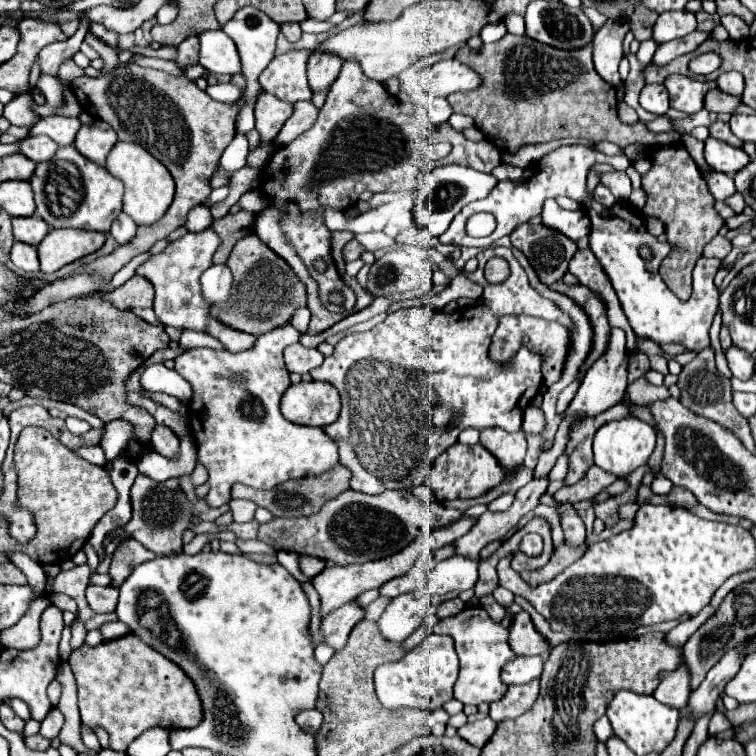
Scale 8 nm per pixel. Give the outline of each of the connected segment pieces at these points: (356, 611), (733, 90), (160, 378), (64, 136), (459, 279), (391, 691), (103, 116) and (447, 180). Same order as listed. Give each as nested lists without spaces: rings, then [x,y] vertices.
[[[349,602],[349,604],[333,610],[333,614],[323,618],[323,624],[321,624],[323,642],[329,644],[335,652],[343,650],[351,628],[363,618],[363,614],[365,612],[355,602]]]
[[[725,72],[717,78],[717,86],[719,90],[727,92],[727,94],[743,94],[743,88],[745,88],[745,80],[739,72]]]
[[[163,364],[149,366],[141,376],[141,386],[149,392],[165,392],[169,396],[175,396],[183,404],[191,402],[193,398],[191,384],[177,370],[169,370]]]
[[[49,116],[41,118],[29,132],[29,136],[45,134],[53,138],[59,146],[71,146],[75,142],[75,134],[79,132],[81,122],[79,118],[69,118],[69,116]]]
[[[455,276],[451,280],[451,284],[441,290],[439,294],[433,294],[431,298],[427,298],[427,306],[441,310],[445,304],[449,304],[451,300],[459,300],[459,298],[469,298],[469,300],[479,300],[483,294],[483,286],[473,284],[471,280],[467,280],[465,276]]]
[[[431,632],[419,646],[409,650],[397,662],[385,662],[375,670],[375,690],[379,702],[389,710],[399,708],[423,708],[437,710],[453,698],[453,684],[457,680],[459,660],[449,636]]]
[[[87,32],[87,42],[93,44],[93,48],[105,60],[103,70],[107,70],[107,74],[99,78],[71,82],[71,90],[79,98],[81,108],[85,112],[91,112],[95,118],[107,122],[117,132],[121,142],[133,142],[149,150],[161,164],[167,166],[177,184],[175,200],[169,206],[167,214],[157,224],[139,226],[133,244],[123,244],[113,254],[97,258],[95,262],[77,270],[77,272],[101,272],[105,276],[113,276],[133,256],[147,252],[157,240],[163,240],[175,228],[183,226],[191,208],[207,202],[211,194],[209,180],[213,168],[217,168],[221,152],[229,146],[229,142],[235,136],[235,118],[244,104],[244,98],[241,96],[233,104],[217,102],[203,90],[199,90],[197,84],[189,80],[185,74],[171,76],[167,72],[141,68],[137,64],[121,66],[119,60],[115,58],[115,50],[109,44],[95,38],[91,32]]]
[[[447,164],[447,166],[433,168],[425,176],[423,184],[417,190],[415,208],[413,208],[413,218],[415,218],[417,228],[427,228],[435,236],[443,234],[449,228],[455,214],[463,206],[467,206],[473,200],[485,198],[495,184],[497,184],[497,180],[491,174],[481,174],[481,172],[473,170],[473,168],[465,168],[465,166],[457,166],[457,164]]]

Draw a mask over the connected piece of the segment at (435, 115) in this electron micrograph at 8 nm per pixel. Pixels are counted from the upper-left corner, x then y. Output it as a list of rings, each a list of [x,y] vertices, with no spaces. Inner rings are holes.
[[[437,98],[433,104],[431,104],[431,110],[429,110],[429,116],[431,116],[431,122],[433,124],[441,124],[445,120],[449,120],[449,116],[453,114],[447,98]]]

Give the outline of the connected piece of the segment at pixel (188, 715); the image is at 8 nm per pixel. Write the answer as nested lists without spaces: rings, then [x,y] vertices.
[[[133,632],[115,638],[111,642],[101,642],[99,646],[93,648],[83,644],[79,650],[71,654],[71,670],[77,680],[81,724],[91,730],[95,728],[107,730],[111,736],[111,748],[117,752],[125,752],[125,748],[149,726],[175,730],[175,728],[193,728],[203,722],[203,704],[193,680],[175,662],[167,660],[155,648],[143,644],[139,636]]]

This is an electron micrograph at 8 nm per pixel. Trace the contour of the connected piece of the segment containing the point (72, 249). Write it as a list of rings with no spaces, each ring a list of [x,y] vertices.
[[[49,230],[45,240],[37,246],[41,272],[51,274],[65,264],[97,252],[105,244],[105,234],[89,230]]]

